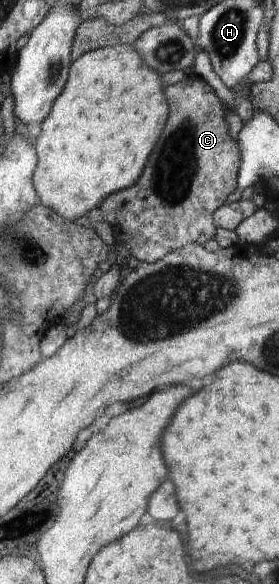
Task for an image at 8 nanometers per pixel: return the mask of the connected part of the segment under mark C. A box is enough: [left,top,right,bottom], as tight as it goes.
[98,75,242,263]

